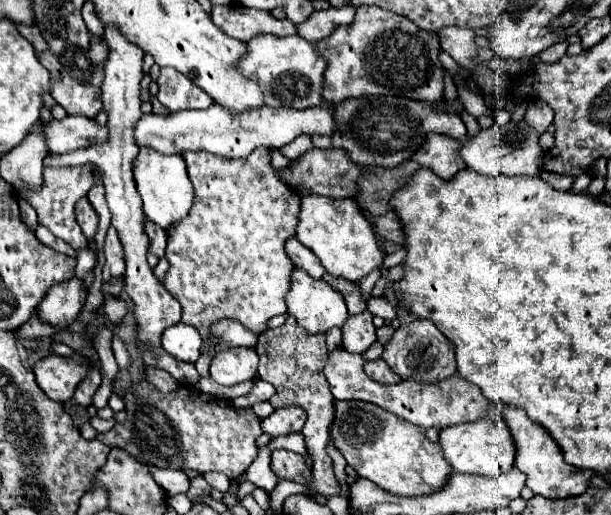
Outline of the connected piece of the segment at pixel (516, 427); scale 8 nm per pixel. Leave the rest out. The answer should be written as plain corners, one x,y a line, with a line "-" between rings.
503,406
503,408
499,408
499,412
515,442
515,466
527,476
527,486
535,494
539,494
543,498
569,498
575,494
583,494
583,490
589,488
589,480
593,474
569,466
563,460
563,454
561,454
559,446
555,444
555,440
551,438
551,434
547,434
547,430
543,430
539,424
531,422
527,418
525,410
521,410
517,406

